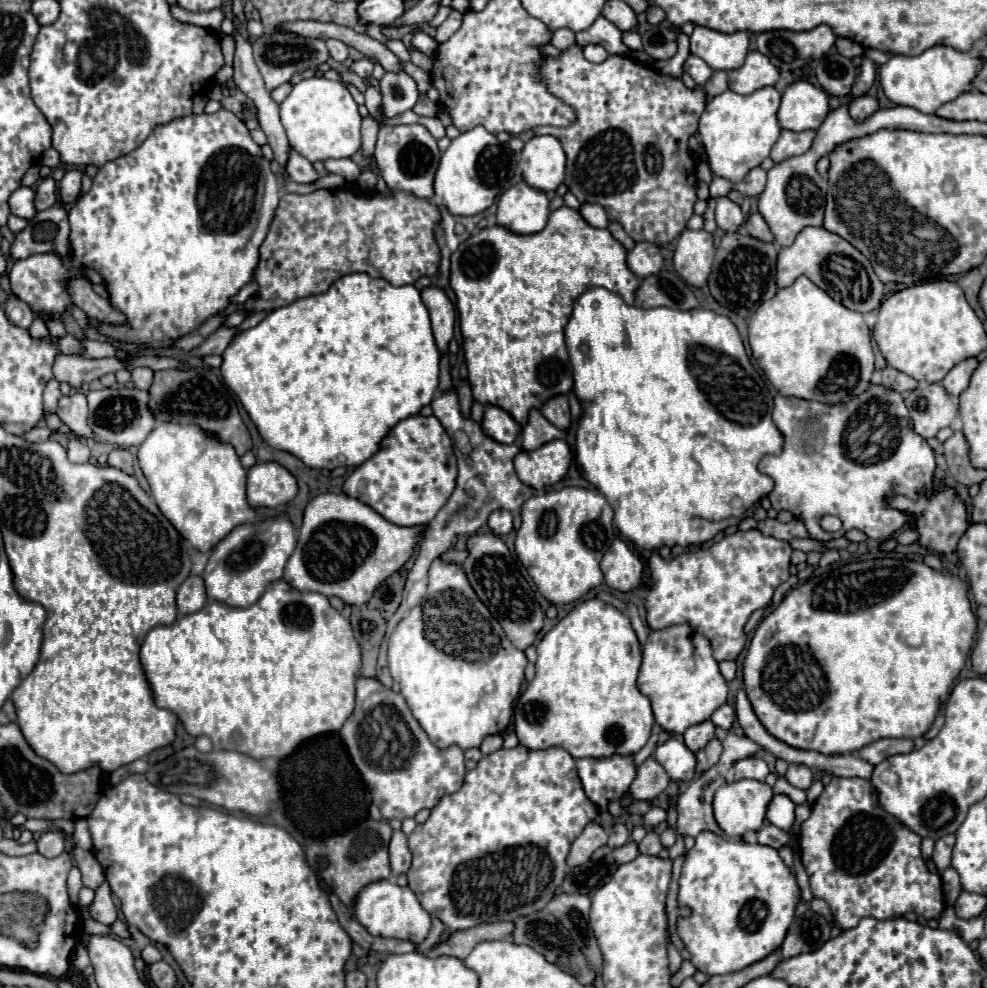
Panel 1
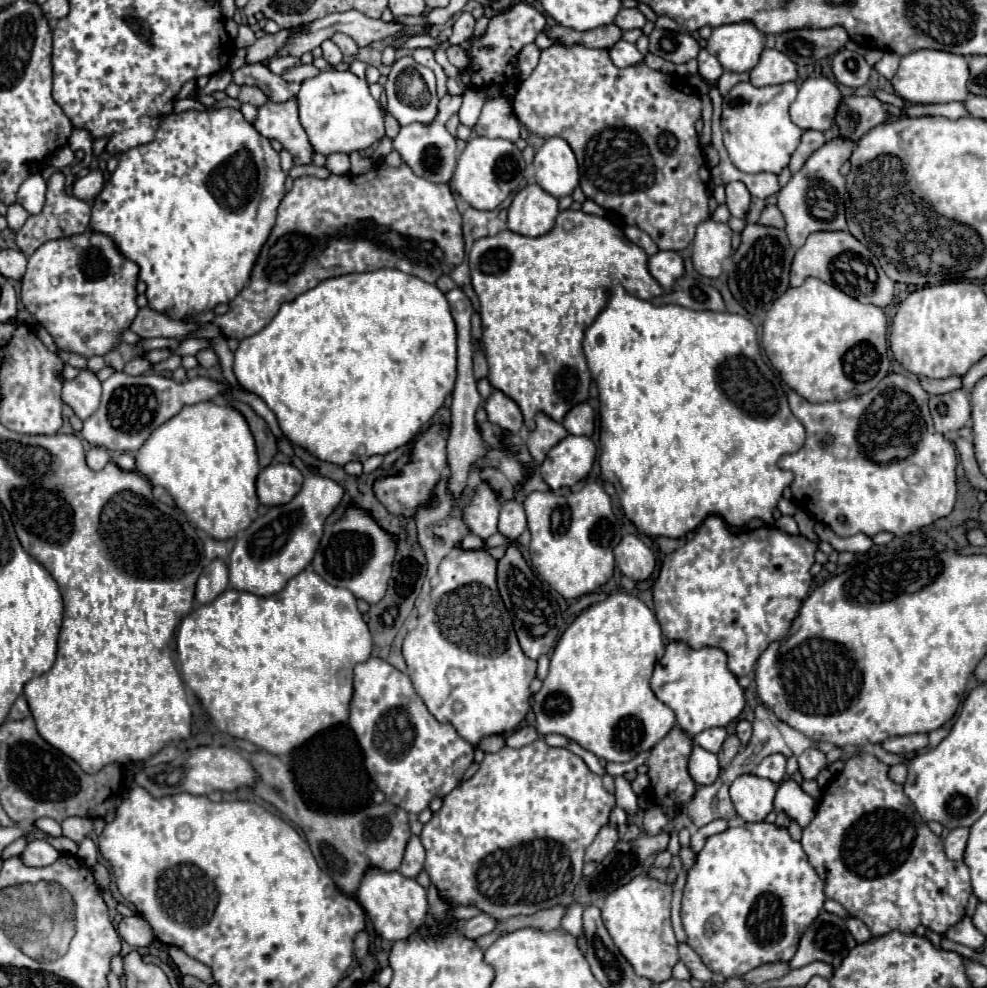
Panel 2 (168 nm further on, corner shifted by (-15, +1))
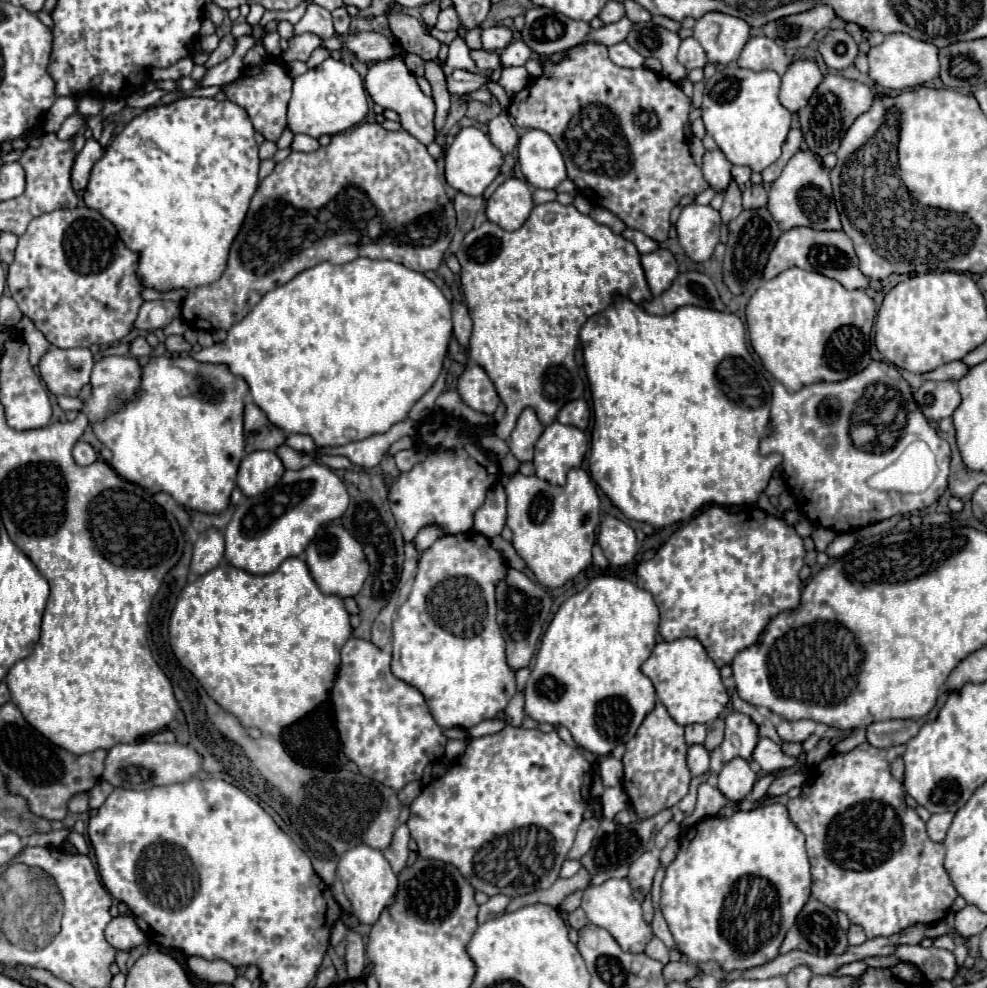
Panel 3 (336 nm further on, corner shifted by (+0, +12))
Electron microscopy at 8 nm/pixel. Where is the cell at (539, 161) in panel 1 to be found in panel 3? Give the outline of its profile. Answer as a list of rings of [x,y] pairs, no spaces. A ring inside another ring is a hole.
[[[530,129],[520,137],[518,163],[526,181],[536,189],[556,189],[566,179],[560,149],[540,129]]]

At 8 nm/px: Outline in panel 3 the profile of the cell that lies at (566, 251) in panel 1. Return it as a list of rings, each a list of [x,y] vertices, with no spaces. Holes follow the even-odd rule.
[[[558,201],[536,205],[528,221],[516,231],[504,231],[496,223],[484,221],[464,235],[456,259],[462,267],[460,283],[474,323],[468,355],[486,371],[506,405],[504,419],[494,427],[494,435],[500,439],[510,437],[524,407],[532,407],[538,419],[548,425],[556,419],[564,403],[582,395],[584,383],[574,361],[578,331],[590,315],[612,305],[616,291],[630,297],[634,303],[652,299],[634,243],[614,233],[610,227],[596,223],[590,215],[582,215],[574,205],[562,205]]]

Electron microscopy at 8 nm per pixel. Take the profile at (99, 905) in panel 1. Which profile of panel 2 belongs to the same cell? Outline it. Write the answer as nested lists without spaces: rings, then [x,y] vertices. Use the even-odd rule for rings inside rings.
[[[141,916],[123,918],[119,924],[119,936],[133,948],[147,948],[155,940],[155,934],[149,922],[145,922]]]

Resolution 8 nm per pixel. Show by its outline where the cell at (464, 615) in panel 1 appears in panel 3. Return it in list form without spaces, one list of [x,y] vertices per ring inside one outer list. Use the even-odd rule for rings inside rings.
[[[476,531],[442,535],[428,551],[420,555],[412,593],[394,619],[392,673],[424,695],[432,717],[444,729],[470,729],[486,719],[494,719],[506,709],[508,701],[516,693],[514,669],[506,663],[504,639],[496,623],[494,587],[500,575],[504,575],[504,567],[504,557],[490,547],[490,541],[484,535]]]

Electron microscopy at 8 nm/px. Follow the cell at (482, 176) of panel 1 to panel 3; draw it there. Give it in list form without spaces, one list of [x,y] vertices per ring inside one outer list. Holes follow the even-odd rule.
[[[464,127],[454,137],[454,143],[446,149],[444,175],[446,175],[448,185],[452,185],[456,191],[476,197],[476,195],[482,195],[484,189],[496,179],[502,163],[504,163],[504,155],[492,145],[492,141],[488,139],[486,133],[482,133],[476,127]]]

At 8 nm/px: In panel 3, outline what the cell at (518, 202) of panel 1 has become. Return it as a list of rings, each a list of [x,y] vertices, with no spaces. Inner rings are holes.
[[[512,177],[492,193],[486,203],[486,215],[502,229],[508,231],[508,227],[512,227],[512,231],[516,231],[526,223],[532,207],[534,199],[530,185],[524,179]]]

